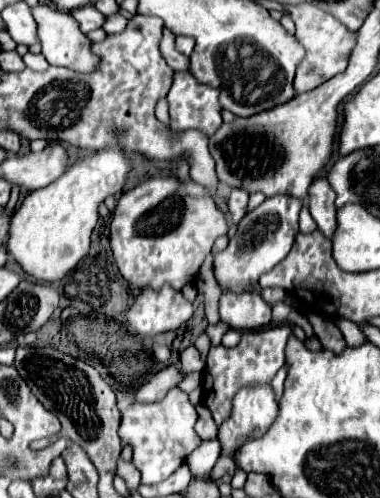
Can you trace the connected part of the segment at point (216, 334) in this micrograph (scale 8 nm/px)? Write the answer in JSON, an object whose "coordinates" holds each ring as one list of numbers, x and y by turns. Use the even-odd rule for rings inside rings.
{"coordinates":[[219,323,219,325,209,325,205,333,209,335,211,345,219,345,219,343,221,343,221,337,223,337,223,333,225,333,227,329,229,329,229,327,227,327,227,325,223,325,223,323]]}

